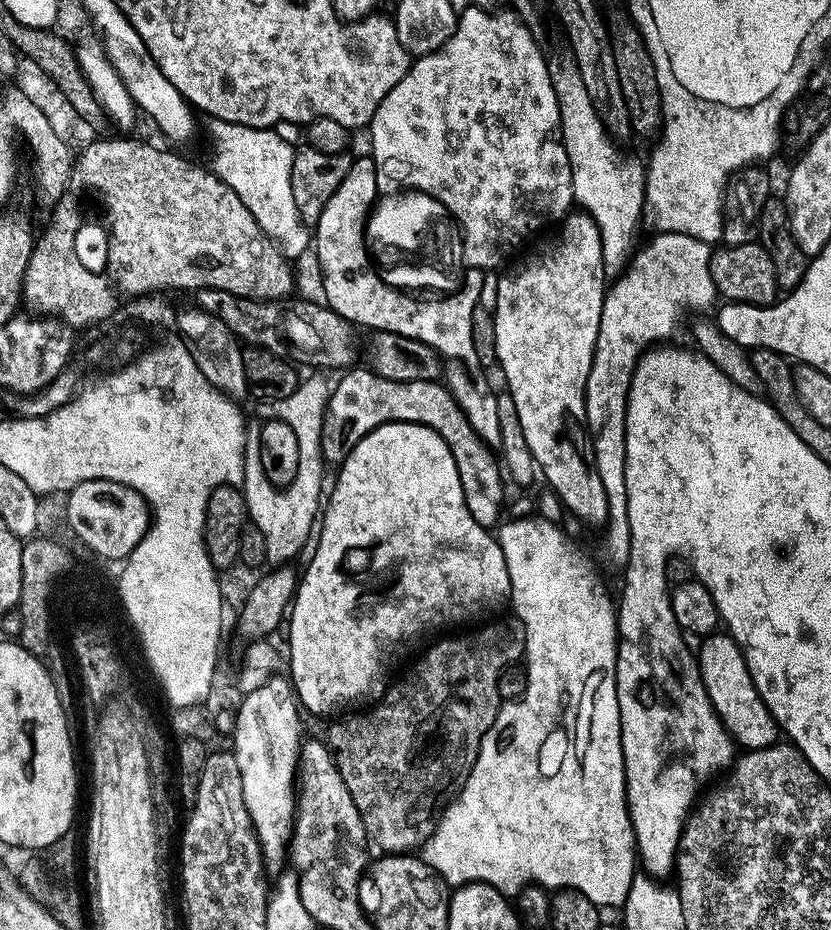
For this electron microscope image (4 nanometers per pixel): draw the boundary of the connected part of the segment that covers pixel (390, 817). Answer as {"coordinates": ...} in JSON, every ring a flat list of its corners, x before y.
{"coordinates":[[496,618,491,622,485,623,483,626,476,626,471,630,461,631,464,632,461,636,445,635,443,638,440,638,445,638,445,640,440,640,437,644,429,643,427,647,415,657,415,660,417,659,416,672,410,673,409,676,402,677,401,680,399,677,395,682,389,684,386,691,384,691,383,700,373,703,367,710,356,710,351,714,341,715,339,718,333,719,331,723,329,723,333,724,328,728,326,743,335,759,338,770,342,774,342,782,346,782,346,790,350,790,350,798,354,798,354,806,358,806,360,817,364,819,364,829,368,831,369,841,371,841,375,847,377,844,377,846,381,848,379,850,381,853,412,854,417,850,423,849,424,843,426,843,428,839,432,837,433,832,436,831,436,821,441,813,443,813,448,801,459,792,460,787,464,785,466,778,472,772,474,762,478,758,478,750,480,749,482,738,486,734,486,730,490,730,490,726,494,726,494,718,498,714,502,703,500,695,498,694,498,678,502,674,504,668,507,668,510,664,517,663,517,661,523,657,524,647,526,646,526,630,524,629,524,623,515,618,509,618,509,620,500,619,501,618]]}

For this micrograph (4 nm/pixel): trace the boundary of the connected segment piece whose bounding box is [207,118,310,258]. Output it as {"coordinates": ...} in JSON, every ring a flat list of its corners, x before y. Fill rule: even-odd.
{"coordinates":[[209,119,208,136,212,139,211,171,250,210,258,226,272,239,285,257,300,256,310,248,310,228,294,206,294,190,290,190,293,145,288,145,272,128,248,128,245,124,227,124,225,120]]}

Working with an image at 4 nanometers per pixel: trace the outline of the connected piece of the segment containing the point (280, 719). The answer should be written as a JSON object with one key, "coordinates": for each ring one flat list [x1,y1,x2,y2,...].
{"coordinates":[[287,675,269,676,262,686,247,693,243,699,240,708,235,709,236,728,230,735,230,748,242,774,242,798,250,814,252,830,260,843,260,853,264,855,267,871,276,874,285,867,290,856,292,821,296,818,298,795,302,712,298,707,296,690]]}

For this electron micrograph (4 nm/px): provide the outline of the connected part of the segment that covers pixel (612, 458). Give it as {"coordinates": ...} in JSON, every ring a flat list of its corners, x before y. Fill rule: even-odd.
{"coordinates":[[662,232,651,237,653,240,629,259,619,278,611,281,605,291,602,302,602,314,598,326,598,338,594,358,590,366,590,374,584,391,586,402,586,418,588,434,592,441,592,450,596,453,596,469,602,478,607,478,606,498,608,499,608,523,604,536,604,544,608,552,619,562,627,561,630,554,630,522,628,518,628,495,626,494,626,406,632,375,637,362,649,348,659,345,676,328,680,320,680,311,689,308,692,312,700,312,718,300,714,286,714,278,710,274,710,262,714,251,713,245,702,242,698,238,690,238,690,234,674,234]]}

